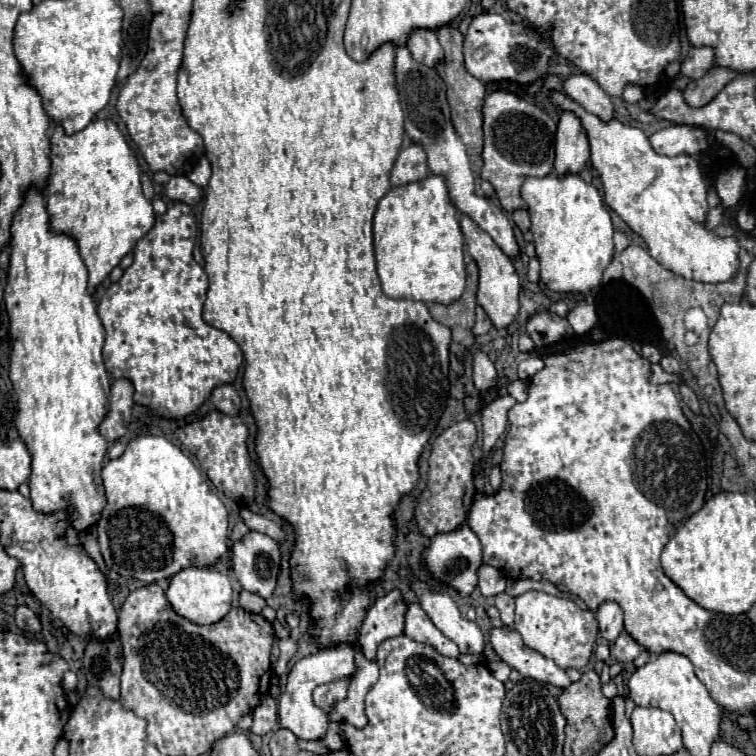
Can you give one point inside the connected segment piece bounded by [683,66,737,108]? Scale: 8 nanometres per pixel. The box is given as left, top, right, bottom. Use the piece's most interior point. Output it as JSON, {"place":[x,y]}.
{"place":[699,92]}

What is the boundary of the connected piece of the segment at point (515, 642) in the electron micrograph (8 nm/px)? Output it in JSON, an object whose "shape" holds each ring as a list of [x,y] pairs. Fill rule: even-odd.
{"shape":[[[509,626],[491,628],[489,642],[493,650],[499,654],[499,658],[507,662],[511,668],[515,668],[521,676],[537,682],[549,682],[559,688],[567,688],[571,684],[571,678],[567,676],[567,672],[561,670],[553,660],[525,646],[517,630]]]}

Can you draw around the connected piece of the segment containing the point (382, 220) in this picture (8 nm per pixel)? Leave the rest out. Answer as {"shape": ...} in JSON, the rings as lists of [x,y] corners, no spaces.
{"shape":[[[429,174],[425,180],[391,188],[377,204],[373,218],[373,244],[377,258],[377,274],[383,292],[389,298],[407,298],[421,302],[451,304],[465,290],[465,262],[463,262],[463,232],[459,214],[449,198],[449,188],[443,176]]]}

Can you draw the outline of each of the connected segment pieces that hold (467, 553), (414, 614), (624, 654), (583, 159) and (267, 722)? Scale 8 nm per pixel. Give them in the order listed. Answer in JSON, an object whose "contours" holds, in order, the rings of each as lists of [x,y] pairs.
{"contours":[[[[467,524],[449,534],[437,534],[435,538],[431,538],[423,562],[437,580],[443,580],[447,586],[453,586],[455,590],[461,592],[461,596],[467,596],[477,586],[477,568],[481,564],[479,538]]],[[[409,604],[405,610],[405,634],[417,642],[431,644],[443,656],[451,656],[451,658],[459,656],[457,644],[453,644],[453,640],[443,636],[417,604]]],[[[623,630],[621,636],[611,644],[611,654],[621,662],[621,664],[629,664],[633,662],[639,654],[641,654],[641,646]]],[[[563,112],[555,134],[555,172],[581,172],[589,162],[589,140],[581,120],[573,112]]],[[[265,696],[261,704],[253,710],[253,726],[251,732],[265,736],[277,726],[277,702],[271,696]]]]}

